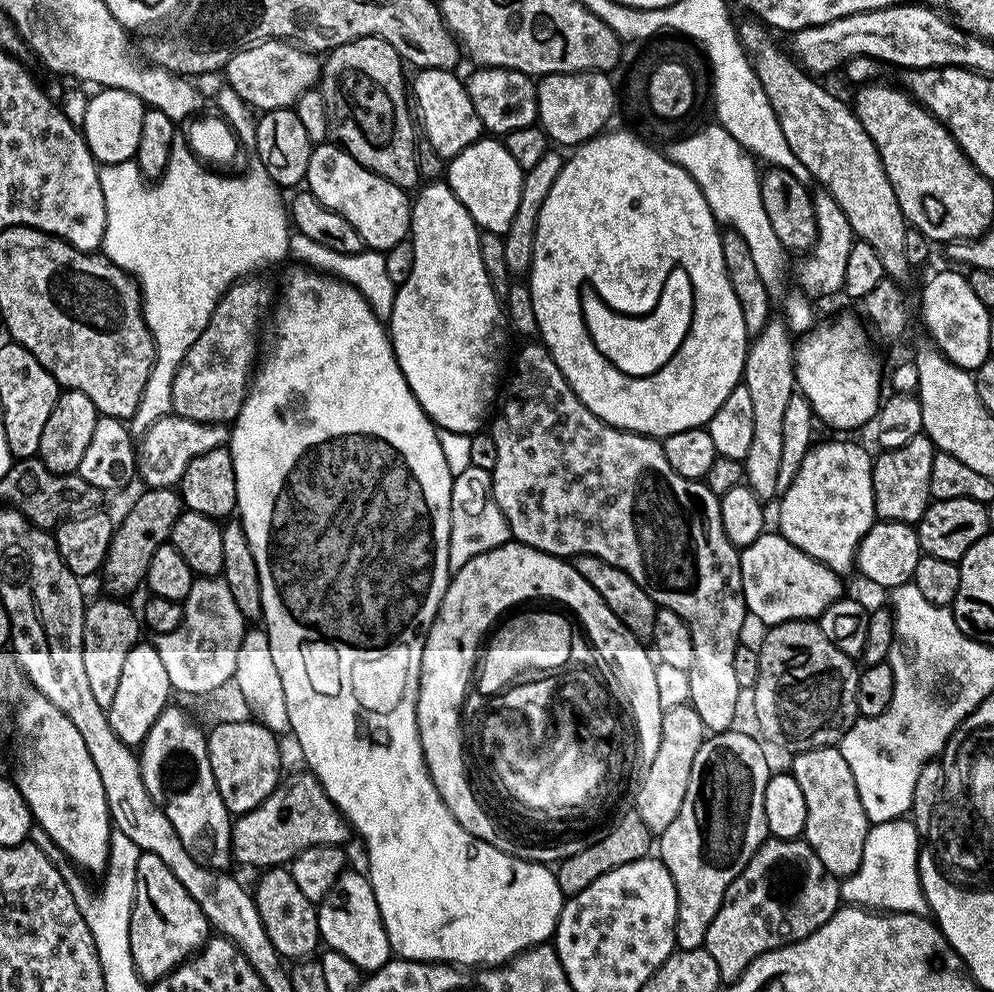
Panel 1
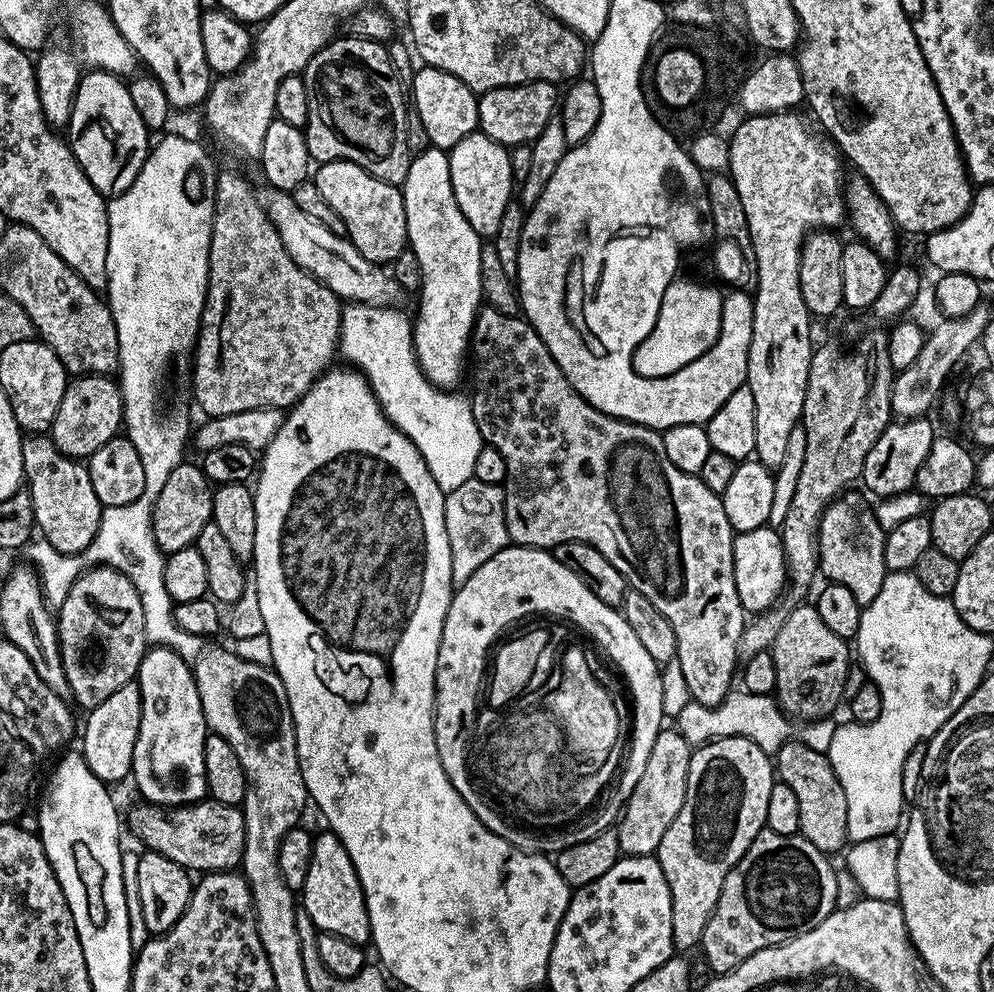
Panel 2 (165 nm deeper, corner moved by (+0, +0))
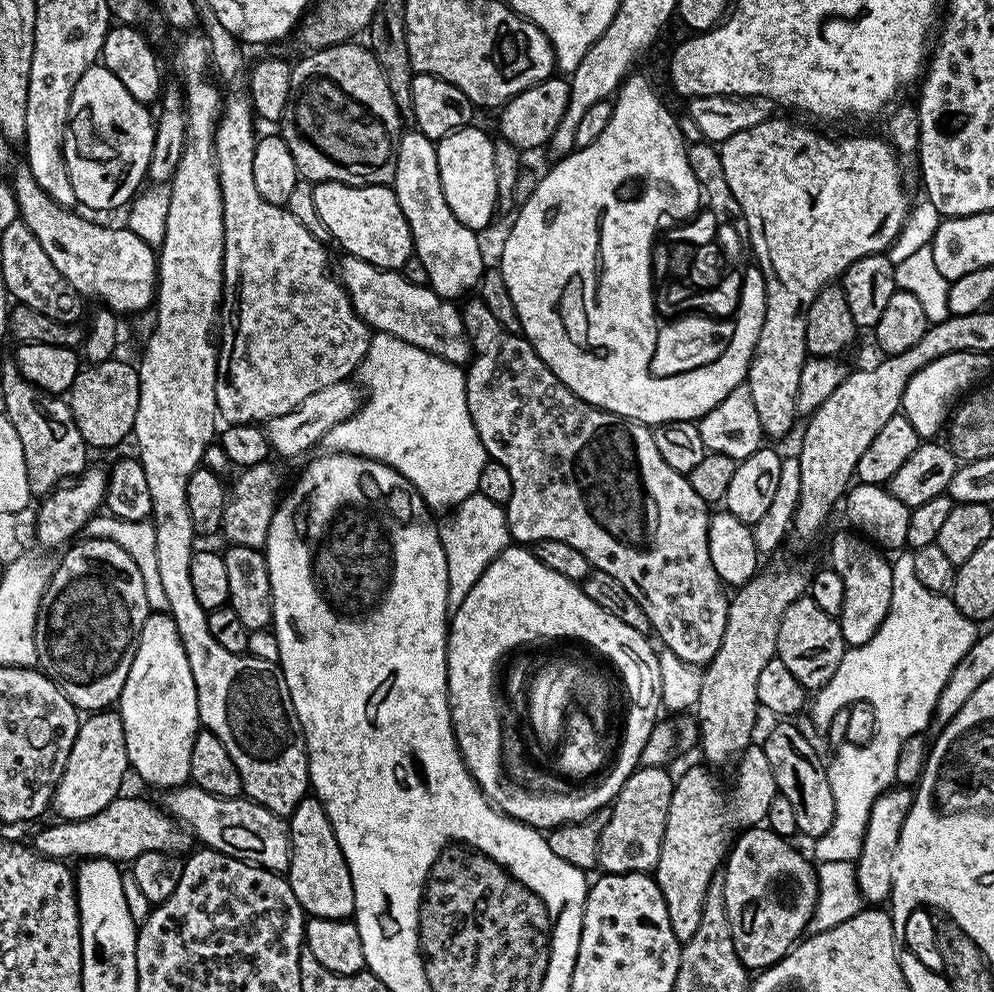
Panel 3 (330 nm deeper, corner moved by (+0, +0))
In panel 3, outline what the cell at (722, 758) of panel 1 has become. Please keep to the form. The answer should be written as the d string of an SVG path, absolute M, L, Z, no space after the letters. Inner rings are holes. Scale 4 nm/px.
M749 746L738 757L734 764L736 781L728 793L720 789L719 782L707 772L709 771L707 767L704 768L688 768L681 776L675 777L670 810L666 814L666 834L662 838L662 850L654 869L656 885L662 890L662 898L670 914L670 930L674 930L674 934L681 942L694 938L694 930L698 930L698 922L702 922L702 906L706 890L710 882L717 879L734 837L743 829L763 825L768 819L770 802L774 802L774 798L778 795L774 774L770 770L770 762L766 762L763 747Z

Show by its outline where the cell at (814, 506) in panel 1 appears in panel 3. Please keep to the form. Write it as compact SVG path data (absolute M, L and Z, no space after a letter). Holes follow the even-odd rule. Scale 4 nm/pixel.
M847 531L833 534L832 545L828 548L828 556L832 559L829 560L831 568L838 574L838 578L842 578L842 586L846 586L846 595L842 601L842 610L838 617L842 638L845 645L857 648L870 642L870 638L874 638L878 626L882 626L882 622L890 610L890 594L894 594L894 574L889 557L884 557L885 553L871 539L865 538L855 531Z

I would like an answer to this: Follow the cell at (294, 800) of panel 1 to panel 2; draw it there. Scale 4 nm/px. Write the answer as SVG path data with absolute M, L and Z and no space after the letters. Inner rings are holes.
M211 798L199 800L196 804L179 806L140 802L129 816L127 813L126 824L127 827L128 824L132 827L133 834L145 844L143 847L147 851L162 854L196 874L226 872L235 869L244 858L244 813L235 804L223 804Z

